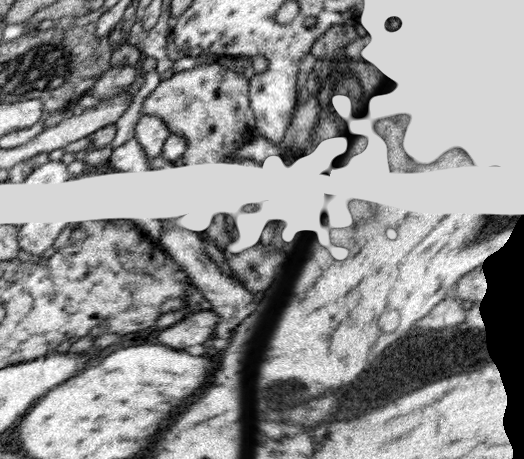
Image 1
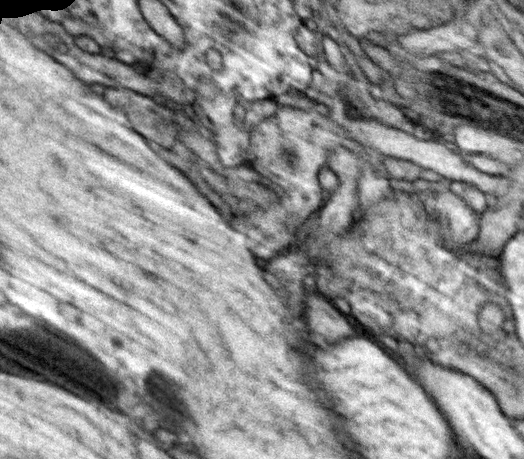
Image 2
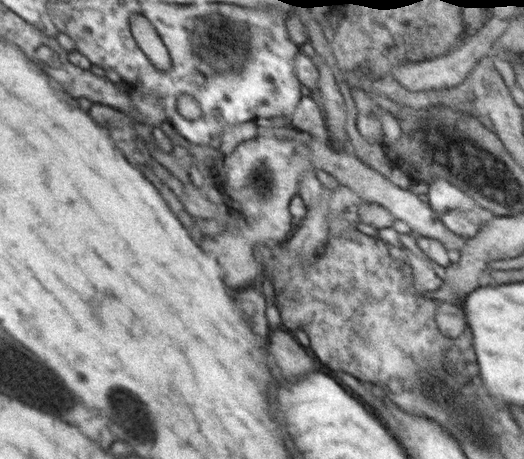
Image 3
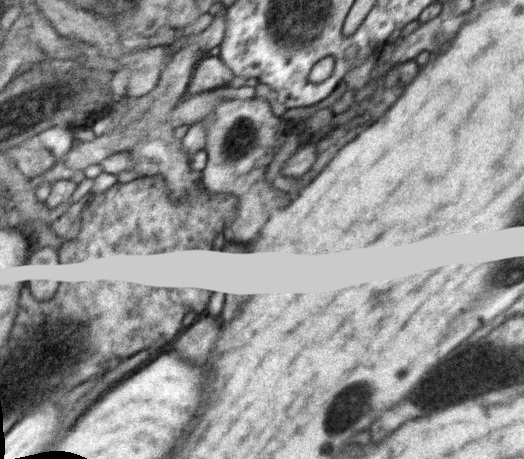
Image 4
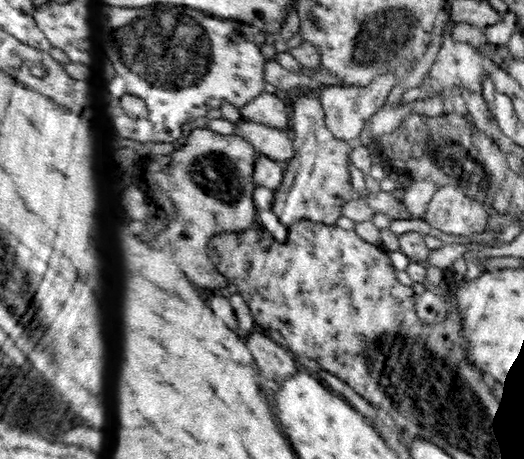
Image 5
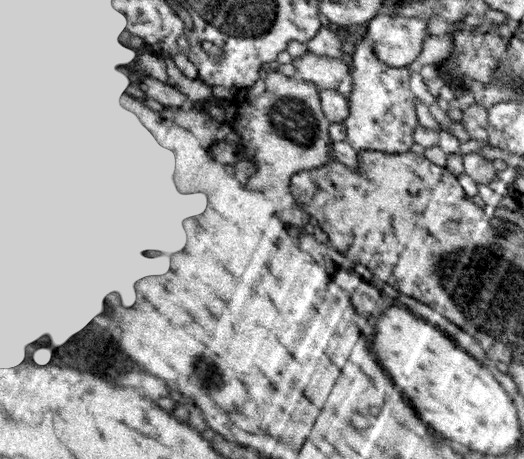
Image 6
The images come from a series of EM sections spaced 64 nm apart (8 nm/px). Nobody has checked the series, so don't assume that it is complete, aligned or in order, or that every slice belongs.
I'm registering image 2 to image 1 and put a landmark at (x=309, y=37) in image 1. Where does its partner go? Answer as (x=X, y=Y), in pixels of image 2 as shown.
(x=197, y=86)

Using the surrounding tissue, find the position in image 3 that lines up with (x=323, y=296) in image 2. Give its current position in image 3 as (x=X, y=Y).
(x=284, y=327)

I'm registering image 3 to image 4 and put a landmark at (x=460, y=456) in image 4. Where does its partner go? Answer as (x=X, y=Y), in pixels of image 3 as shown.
(x=20, y=458)

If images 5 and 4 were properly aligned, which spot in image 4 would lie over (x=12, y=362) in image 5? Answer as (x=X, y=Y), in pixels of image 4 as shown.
(x=480, y=340)

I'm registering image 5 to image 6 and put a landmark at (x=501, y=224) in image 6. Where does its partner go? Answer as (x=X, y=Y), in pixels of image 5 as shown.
(x=430, y=304)

